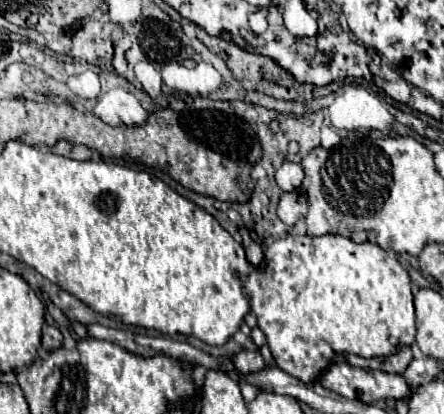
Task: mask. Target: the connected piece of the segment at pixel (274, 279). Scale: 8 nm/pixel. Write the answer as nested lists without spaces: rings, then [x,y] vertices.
[[[288,233],[264,247],[264,267],[254,267],[252,273],[244,277],[242,289],[250,301],[250,311],[258,319],[258,327],[268,339],[276,365],[302,383],[318,383],[338,353],[388,357],[412,345],[416,337],[416,313],[408,271],[394,255],[376,243],[354,243],[342,235],[314,237]]]

